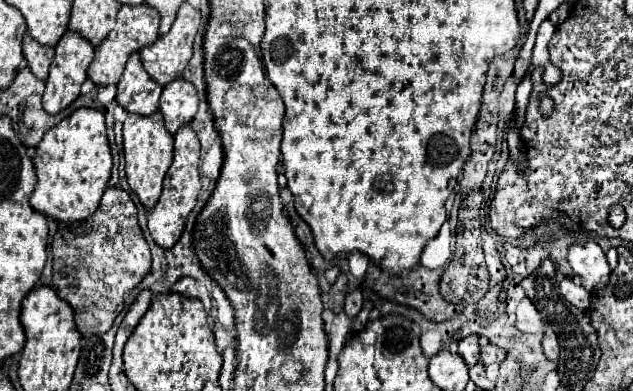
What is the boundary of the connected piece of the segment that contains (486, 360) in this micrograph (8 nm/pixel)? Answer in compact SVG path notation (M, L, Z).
M487 343L481 347L481 363L491 365L491 363L501 363L505 359L505 351L493 343Z

